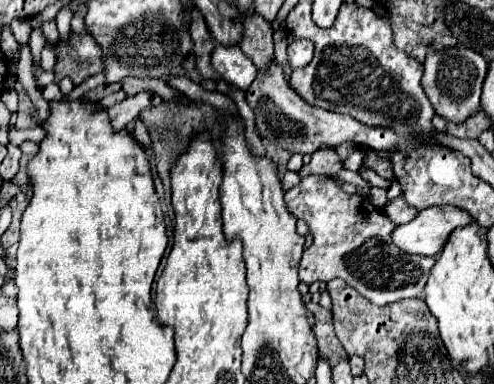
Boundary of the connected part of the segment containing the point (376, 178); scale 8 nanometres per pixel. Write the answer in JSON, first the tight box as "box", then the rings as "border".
{"box":[361,169,391,189],"border":[[[365,169],[365,171],[361,171],[361,175],[363,175],[363,179],[367,179],[373,187],[383,187],[383,189],[387,189],[389,185],[391,185],[391,181],[387,181],[387,179],[383,179],[381,175],[377,175],[375,171],[371,171],[371,169]]]}

